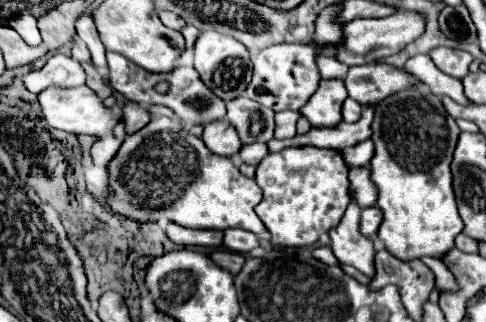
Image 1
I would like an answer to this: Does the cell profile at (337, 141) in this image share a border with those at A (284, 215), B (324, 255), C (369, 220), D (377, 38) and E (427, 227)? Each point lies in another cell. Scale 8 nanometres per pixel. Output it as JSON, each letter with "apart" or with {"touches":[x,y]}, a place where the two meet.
{"A":{"touches":[307,145]},"B":"apart","C":"apart","D":"apart","E":{"touches":[372,121]}}

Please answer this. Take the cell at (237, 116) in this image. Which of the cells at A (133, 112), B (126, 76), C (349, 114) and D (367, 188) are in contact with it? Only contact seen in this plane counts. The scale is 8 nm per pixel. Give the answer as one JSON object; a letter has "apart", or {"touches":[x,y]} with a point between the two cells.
{"A":"apart","B":{"touches":[225,110]},"C":"apart","D":"apart"}

